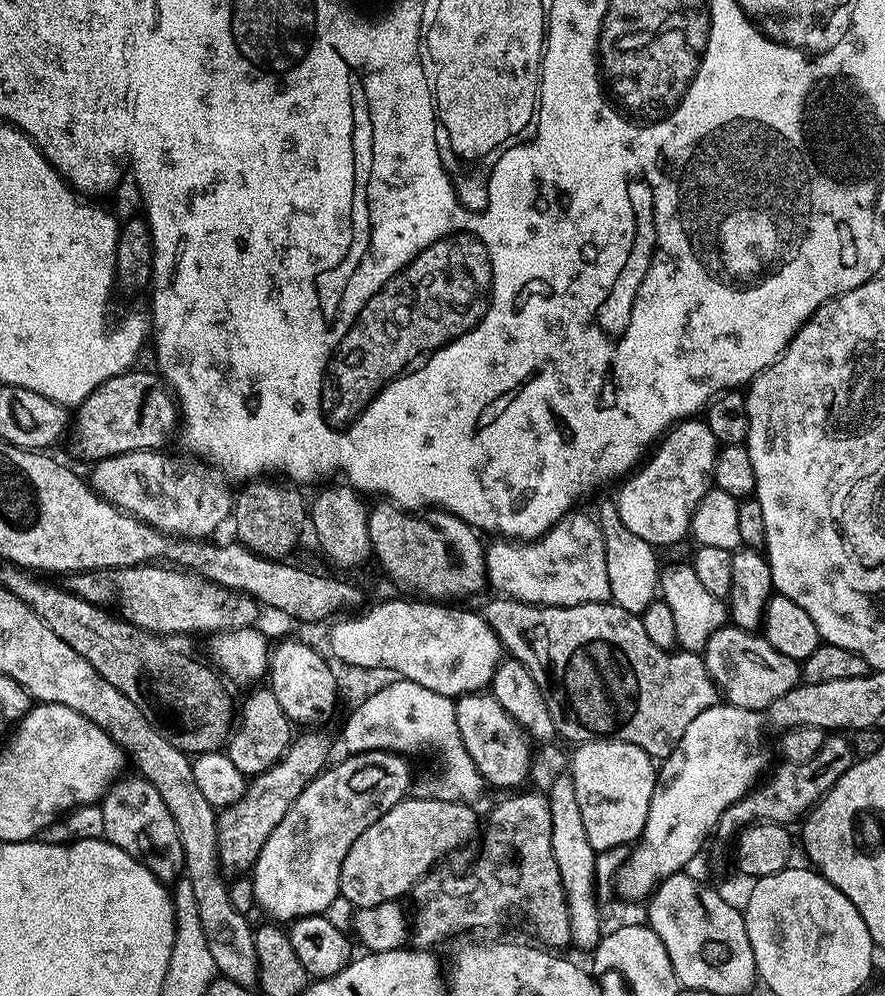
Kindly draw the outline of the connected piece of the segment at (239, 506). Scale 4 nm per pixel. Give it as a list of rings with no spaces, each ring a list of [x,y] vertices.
[[[257,478],[247,481],[241,488],[244,489],[235,493],[230,517],[231,523],[236,523],[235,539],[267,560],[291,557],[288,555],[300,540],[300,527],[303,524],[305,527],[309,519],[309,505],[300,493],[303,491],[280,478]]]

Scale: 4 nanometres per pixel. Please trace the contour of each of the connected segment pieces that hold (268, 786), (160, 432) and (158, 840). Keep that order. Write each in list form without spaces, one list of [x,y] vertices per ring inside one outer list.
[[[304,730],[285,747],[276,763],[257,771],[256,776],[247,781],[242,798],[228,808],[219,809],[216,817],[216,834],[218,836],[218,854],[220,867],[225,873],[244,874],[256,867],[256,859],[266,846],[266,838],[282,822],[286,810],[306,790],[306,786],[324,771],[328,760],[328,736],[324,730]]]
[[[129,370],[102,382],[98,390],[94,390],[75,409],[74,423],[70,428],[70,436],[76,439],[76,448],[88,459],[88,462],[104,460],[107,456],[117,456],[138,450],[160,450],[165,447],[168,439],[175,437],[178,432],[178,405],[175,395],[167,383],[155,371],[136,372]]]
[[[139,774],[127,776],[125,775],[117,780],[108,789],[108,793],[105,794],[102,803],[99,805],[105,822],[103,839],[122,850],[126,850],[135,860],[142,861],[158,879],[165,882],[175,882],[181,879],[184,872],[184,854],[182,852],[182,838],[178,834],[178,826],[174,826],[174,814],[170,814],[162,794],[158,794],[158,790],[154,790],[150,781],[145,780]]]

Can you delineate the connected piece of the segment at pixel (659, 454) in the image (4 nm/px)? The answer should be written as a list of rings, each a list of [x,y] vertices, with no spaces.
[[[689,418],[672,425],[651,449],[647,459],[619,485],[620,493],[615,493],[614,499],[622,522],[626,522],[627,528],[633,534],[638,534],[638,538],[646,538],[650,546],[676,544],[683,536],[687,537],[692,526],[692,514],[698,502],[713,487],[712,471],[716,465],[717,451],[718,441],[714,434],[710,434],[710,426],[703,419]]]

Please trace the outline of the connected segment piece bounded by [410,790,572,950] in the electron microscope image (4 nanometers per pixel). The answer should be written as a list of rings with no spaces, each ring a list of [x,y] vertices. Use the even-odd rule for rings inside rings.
[[[517,791],[508,794],[492,808],[488,816],[488,825],[483,825],[484,849],[476,856],[476,861],[461,876],[448,876],[444,866],[437,866],[425,872],[412,886],[410,899],[410,940],[415,947],[429,949],[432,944],[440,944],[447,936],[460,932],[463,928],[492,928],[500,924],[508,915],[521,916],[532,927],[541,945],[552,950],[564,950],[569,947],[570,914],[566,906],[566,894],[562,890],[562,874],[558,862],[554,862],[554,850],[550,846],[550,802],[543,791]]]

